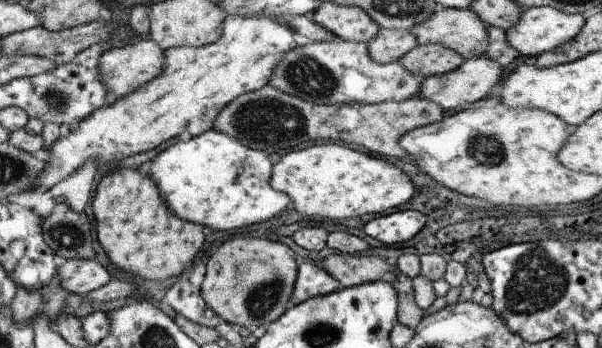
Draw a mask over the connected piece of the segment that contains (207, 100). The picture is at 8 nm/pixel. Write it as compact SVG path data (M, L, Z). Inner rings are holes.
M226 16L223 21L222 33L218 41L211 44L192 47L178 46L163 51L163 70L153 80L141 85L135 92L122 96L114 103L97 109L86 120L80 121L71 129L66 137L58 138L48 149L44 149L41 156L46 161L43 171L37 177L37 187L34 190L49 190L76 173L88 160L95 164L106 165L114 161L118 155L136 155L143 151L152 151L160 143L166 143L168 137L174 139L182 133L199 136L205 131L213 129L214 118L219 111L240 94L262 89L269 83L273 67L281 57L292 48L298 46L288 25L281 25L276 18L268 16Z

